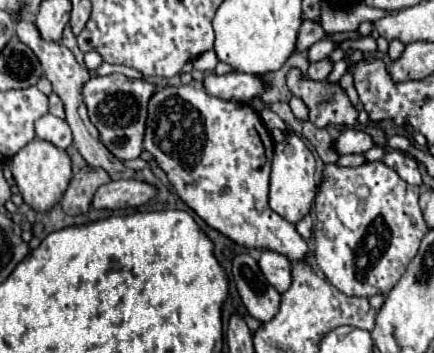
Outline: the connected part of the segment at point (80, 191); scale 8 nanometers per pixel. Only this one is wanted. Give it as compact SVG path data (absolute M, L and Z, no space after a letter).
M85 166L79 172L75 172L69 188L63 194L63 212L69 216L77 216L77 214L85 214L91 206L93 194L101 184L107 184L111 178L105 170L101 168L91 168Z

